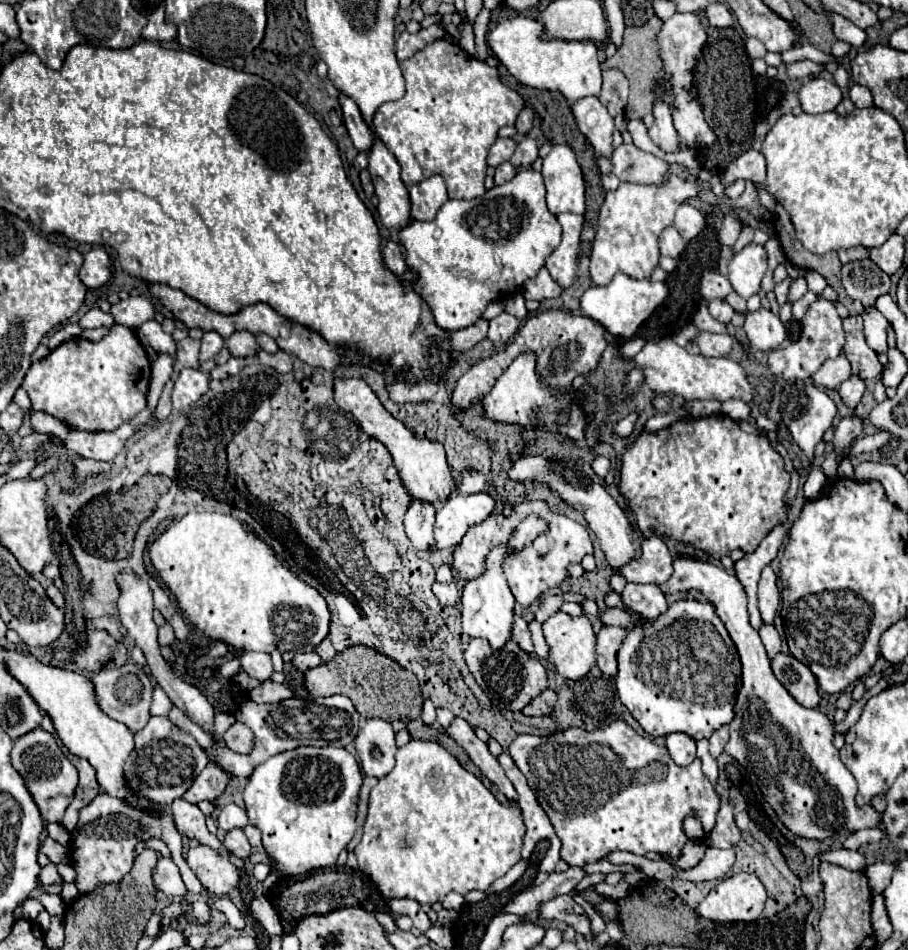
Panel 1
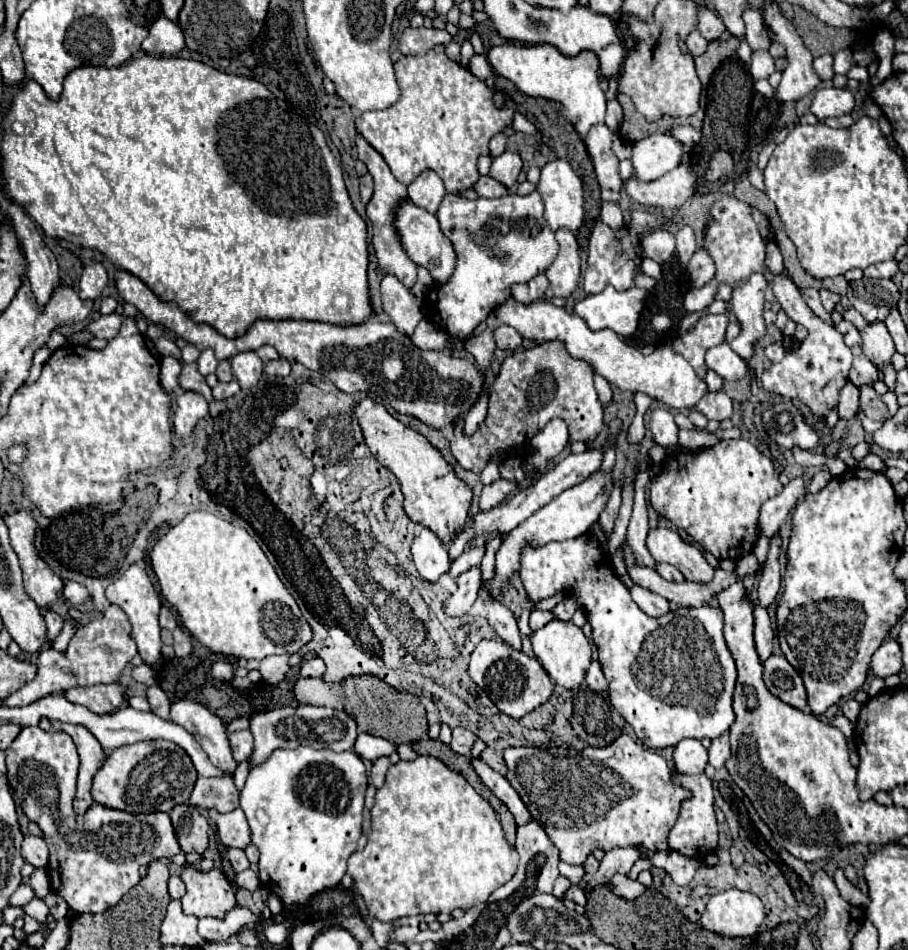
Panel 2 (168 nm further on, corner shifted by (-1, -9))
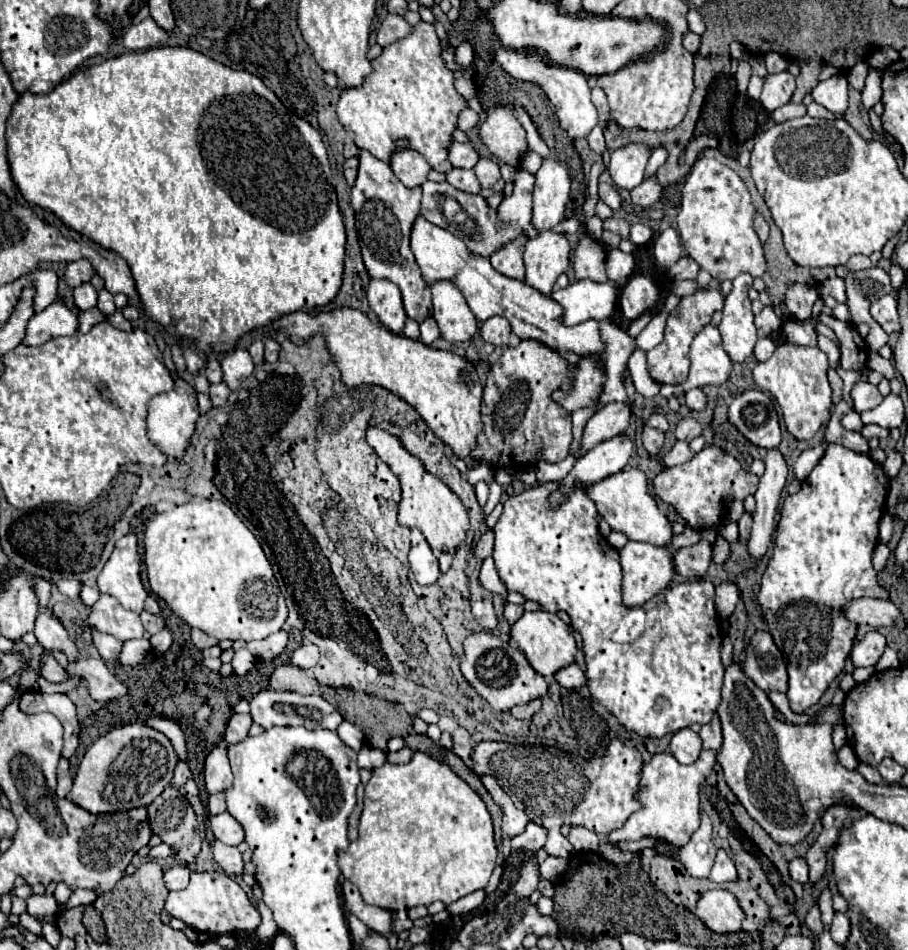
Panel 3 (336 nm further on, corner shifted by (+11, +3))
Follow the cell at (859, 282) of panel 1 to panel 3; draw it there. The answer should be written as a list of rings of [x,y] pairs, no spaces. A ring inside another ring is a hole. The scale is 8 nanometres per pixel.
[[[882,267],[848,273],[844,283],[848,295],[846,305],[850,309],[850,321],[854,325],[870,323],[870,303],[882,295],[892,293],[890,275]]]

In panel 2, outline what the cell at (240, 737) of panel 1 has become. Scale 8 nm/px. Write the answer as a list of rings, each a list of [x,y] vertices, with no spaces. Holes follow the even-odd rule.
[[[234,731],[230,733],[230,747],[234,753],[234,759],[240,763],[248,759],[254,751],[254,737],[250,731]]]

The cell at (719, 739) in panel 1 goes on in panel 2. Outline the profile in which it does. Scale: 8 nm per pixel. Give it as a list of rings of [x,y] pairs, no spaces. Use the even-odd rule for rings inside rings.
[[[724,733],[718,739],[712,739],[712,745],[708,749],[710,755],[710,765],[714,769],[724,767],[724,763],[730,759],[730,743],[728,743],[728,733]]]

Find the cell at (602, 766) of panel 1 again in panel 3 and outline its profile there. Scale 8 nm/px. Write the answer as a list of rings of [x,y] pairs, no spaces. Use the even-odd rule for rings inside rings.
[[[618,739],[610,741],[606,753],[594,755],[590,761],[558,747],[482,741],[476,743],[472,761],[474,773],[496,777],[514,805],[518,803],[530,821],[548,829],[544,849],[554,857],[568,859],[574,853],[572,843],[560,831],[562,825],[580,825],[596,835],[608,835],[610,831],[620,829],[630,813],[642,807],[638,801],[640,775],[644,767],[642,755],[638,749],[624,745]]]

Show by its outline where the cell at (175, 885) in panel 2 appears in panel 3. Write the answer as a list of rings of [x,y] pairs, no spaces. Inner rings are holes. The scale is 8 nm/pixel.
[[[174,865],[164,873],[164,883],[170,891],[178,891],[188,885],[188,877],[190,877],[190,869],[186,865]]]

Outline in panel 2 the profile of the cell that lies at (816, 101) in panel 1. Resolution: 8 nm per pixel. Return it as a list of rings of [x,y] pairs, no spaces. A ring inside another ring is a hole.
[[[824,87],[816,91],[816,97],[812,101],[812,113],[824,121],[826,117],[842,117],[852,113],[854,109],[854,95],[848,89],[836,89],[836,87]]]

